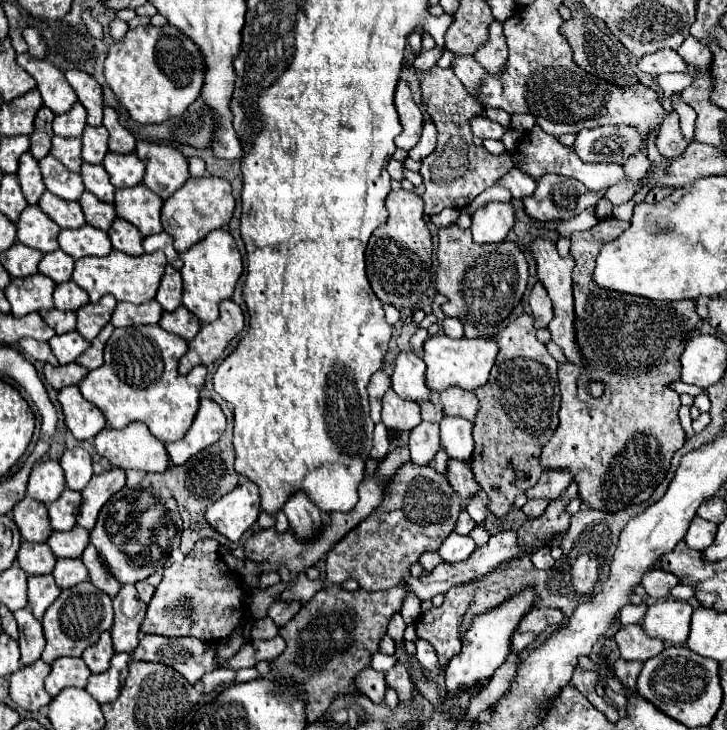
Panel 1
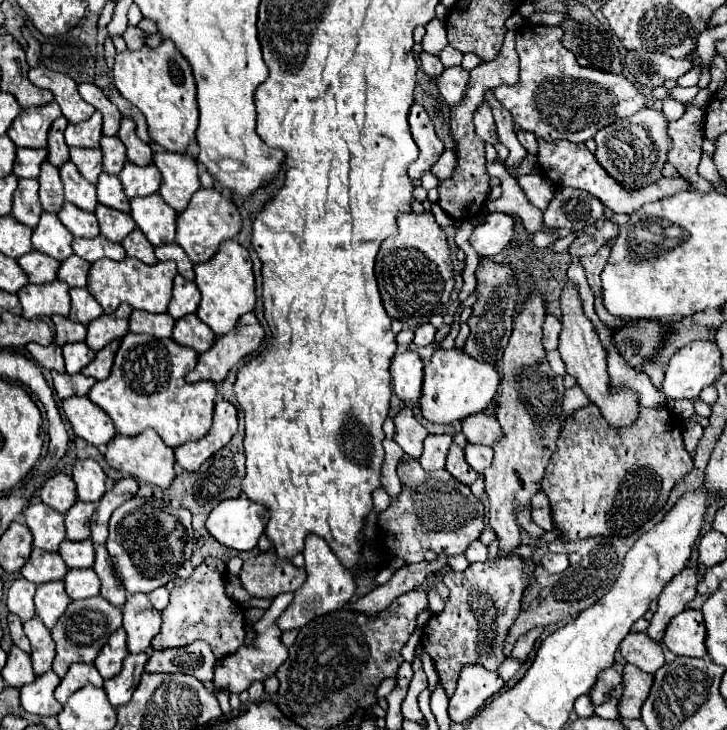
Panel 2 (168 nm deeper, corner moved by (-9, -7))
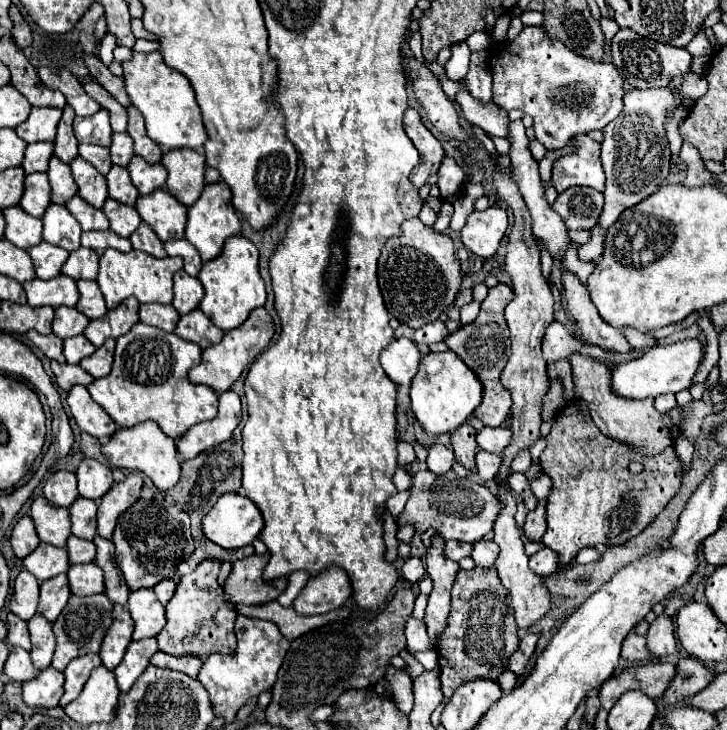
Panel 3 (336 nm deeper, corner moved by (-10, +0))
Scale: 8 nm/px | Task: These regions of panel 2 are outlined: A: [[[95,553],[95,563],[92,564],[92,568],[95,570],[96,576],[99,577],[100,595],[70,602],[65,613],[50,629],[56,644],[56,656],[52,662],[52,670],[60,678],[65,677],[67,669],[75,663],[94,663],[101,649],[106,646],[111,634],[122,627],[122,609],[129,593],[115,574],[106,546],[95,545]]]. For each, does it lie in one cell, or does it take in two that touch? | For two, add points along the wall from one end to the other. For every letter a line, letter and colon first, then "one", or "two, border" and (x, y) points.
A: two, border (99, 595), (110, 602), (121, 609)

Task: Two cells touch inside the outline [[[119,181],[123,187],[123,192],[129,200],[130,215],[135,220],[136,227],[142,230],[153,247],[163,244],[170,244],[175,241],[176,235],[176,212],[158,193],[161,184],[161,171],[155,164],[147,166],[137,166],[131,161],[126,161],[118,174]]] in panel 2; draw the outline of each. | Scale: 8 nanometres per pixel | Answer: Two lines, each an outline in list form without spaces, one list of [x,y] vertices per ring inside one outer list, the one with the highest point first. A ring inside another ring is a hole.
[[[126,161],[118,177],[128,200],[158,193],[162,179],[161,171],[155,164],[137,166],[131,161]]]
[[[159,193],[129,200],[130,215],[153,247],[175,241],[176,212]]]

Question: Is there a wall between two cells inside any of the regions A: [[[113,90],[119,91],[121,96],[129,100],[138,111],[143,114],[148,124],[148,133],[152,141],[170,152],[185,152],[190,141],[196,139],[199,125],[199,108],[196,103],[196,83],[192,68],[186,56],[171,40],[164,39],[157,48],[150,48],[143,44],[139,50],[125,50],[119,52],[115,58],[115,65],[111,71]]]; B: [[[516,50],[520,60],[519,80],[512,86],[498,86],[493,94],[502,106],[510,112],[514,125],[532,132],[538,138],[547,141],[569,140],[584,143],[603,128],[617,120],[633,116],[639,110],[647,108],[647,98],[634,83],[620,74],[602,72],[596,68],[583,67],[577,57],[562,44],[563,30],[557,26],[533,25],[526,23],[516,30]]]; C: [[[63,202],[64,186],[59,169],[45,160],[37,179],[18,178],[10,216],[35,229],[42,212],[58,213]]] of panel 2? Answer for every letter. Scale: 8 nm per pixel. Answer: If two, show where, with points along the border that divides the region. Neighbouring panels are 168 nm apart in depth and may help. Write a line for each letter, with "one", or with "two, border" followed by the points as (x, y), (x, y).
A: one
B: one
C: two, border (37, 179), (38, 202), (44, 211)

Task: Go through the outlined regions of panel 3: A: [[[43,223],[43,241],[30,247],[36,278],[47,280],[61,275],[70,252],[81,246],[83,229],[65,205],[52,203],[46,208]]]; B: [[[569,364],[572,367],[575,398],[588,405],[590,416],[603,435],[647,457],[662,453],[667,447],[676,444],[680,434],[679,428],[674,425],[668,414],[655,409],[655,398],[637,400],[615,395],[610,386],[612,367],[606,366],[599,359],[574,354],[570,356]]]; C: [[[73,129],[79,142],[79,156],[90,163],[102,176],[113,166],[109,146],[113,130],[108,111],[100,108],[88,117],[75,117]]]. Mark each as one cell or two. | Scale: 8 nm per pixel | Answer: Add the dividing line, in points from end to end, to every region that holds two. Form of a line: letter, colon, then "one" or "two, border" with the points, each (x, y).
A: two, border (43, 240), (57, 246), (62, 246), (69, 252)
B: one
C: two, border (79, 143), (85, 142), (108, 147)

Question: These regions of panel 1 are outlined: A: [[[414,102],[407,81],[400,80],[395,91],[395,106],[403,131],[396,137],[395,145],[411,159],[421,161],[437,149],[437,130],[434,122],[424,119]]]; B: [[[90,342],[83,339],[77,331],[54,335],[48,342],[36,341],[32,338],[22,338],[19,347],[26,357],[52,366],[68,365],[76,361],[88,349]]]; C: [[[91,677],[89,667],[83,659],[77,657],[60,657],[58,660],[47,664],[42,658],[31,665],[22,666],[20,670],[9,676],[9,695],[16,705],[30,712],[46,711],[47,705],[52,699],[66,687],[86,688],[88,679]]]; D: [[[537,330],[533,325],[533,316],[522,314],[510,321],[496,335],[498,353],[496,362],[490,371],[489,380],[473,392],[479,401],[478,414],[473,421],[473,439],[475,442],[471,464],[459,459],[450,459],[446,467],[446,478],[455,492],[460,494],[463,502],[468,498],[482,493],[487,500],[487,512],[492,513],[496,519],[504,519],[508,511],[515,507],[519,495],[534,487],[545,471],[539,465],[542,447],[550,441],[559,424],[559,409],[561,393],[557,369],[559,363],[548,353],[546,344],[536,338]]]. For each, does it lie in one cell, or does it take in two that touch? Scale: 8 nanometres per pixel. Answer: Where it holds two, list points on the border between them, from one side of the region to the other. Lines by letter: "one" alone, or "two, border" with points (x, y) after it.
A: two, border (425, 120), (422, 123), (419, 140), (408, 153)
B: two, border (46, 342), (51, 352), (59, 363)
C: two, border (51, 664), (50, 671), (43, 682), (43, 689), (53, 697)
D: two, border (471, 464), (473, 480), (481, 492)

